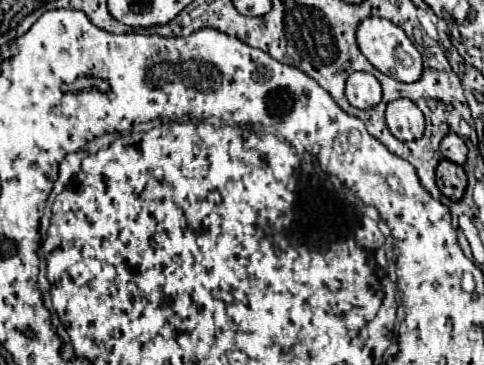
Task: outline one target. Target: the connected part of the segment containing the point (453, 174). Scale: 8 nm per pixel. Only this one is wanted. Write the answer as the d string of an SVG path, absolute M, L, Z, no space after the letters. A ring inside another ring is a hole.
M441 160L437 164L437 186L451 200L459 200L467 186L467 176L463 166L451 164L451 160Z

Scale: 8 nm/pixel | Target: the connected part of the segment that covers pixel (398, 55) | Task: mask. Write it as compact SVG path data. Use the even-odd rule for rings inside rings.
M369 16L369 18L363 18L357 24L357 32L355 34L357 34L357 46L359 46L361 54L381 74L387 74L387 76L391 76L395 80L401 80L401 82L415 82L415 80L421 78L421 70L423 70L421 54L413 46L413 42L407 38L403 28L399 28L397 24L393 24L393 22L385 20L385 18Z

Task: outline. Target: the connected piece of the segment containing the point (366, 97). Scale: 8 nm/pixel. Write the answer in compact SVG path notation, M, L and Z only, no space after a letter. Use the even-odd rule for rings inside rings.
M353 72L345 84L345 96L351 106L369 110L381 102L381 84L367 72Z

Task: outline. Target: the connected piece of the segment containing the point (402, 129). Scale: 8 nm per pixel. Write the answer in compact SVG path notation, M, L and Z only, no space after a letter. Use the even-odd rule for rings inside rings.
M397 98L389 102L385 110L385 120L391 134L399 140L415 140L423 136L425 130L423 112L417 108L415 102L407 98Z

